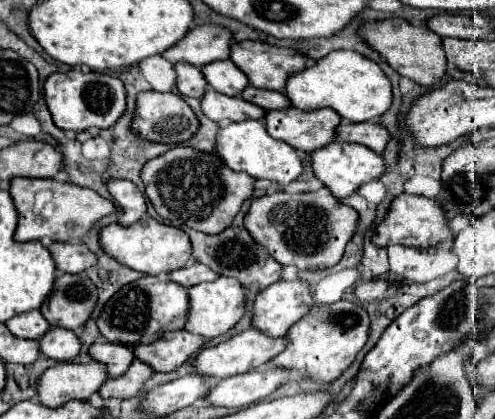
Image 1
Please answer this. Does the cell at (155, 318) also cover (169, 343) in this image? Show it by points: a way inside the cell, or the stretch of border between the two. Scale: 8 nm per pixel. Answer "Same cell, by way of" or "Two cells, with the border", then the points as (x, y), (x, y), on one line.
Two cells, with the border (134, 347), (140, 344), (156, 342), (159, 337), (163, 336), (163, 333), (185, 329)

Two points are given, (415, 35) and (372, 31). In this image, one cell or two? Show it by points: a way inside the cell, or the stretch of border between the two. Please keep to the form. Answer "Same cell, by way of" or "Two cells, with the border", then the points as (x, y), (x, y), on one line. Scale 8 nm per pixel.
Same cell, by way of (393, 39)

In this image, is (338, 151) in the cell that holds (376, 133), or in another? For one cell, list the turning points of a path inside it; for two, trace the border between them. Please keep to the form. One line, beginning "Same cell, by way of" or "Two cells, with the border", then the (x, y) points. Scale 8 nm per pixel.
Two cells, with the border (335, 141), (358, 143), (364, 146), (368, 146), (368, 148), (371, 148), (372, 150), (374, 150), (374, 152), (377, 152), (378, 154), (382, 154)

